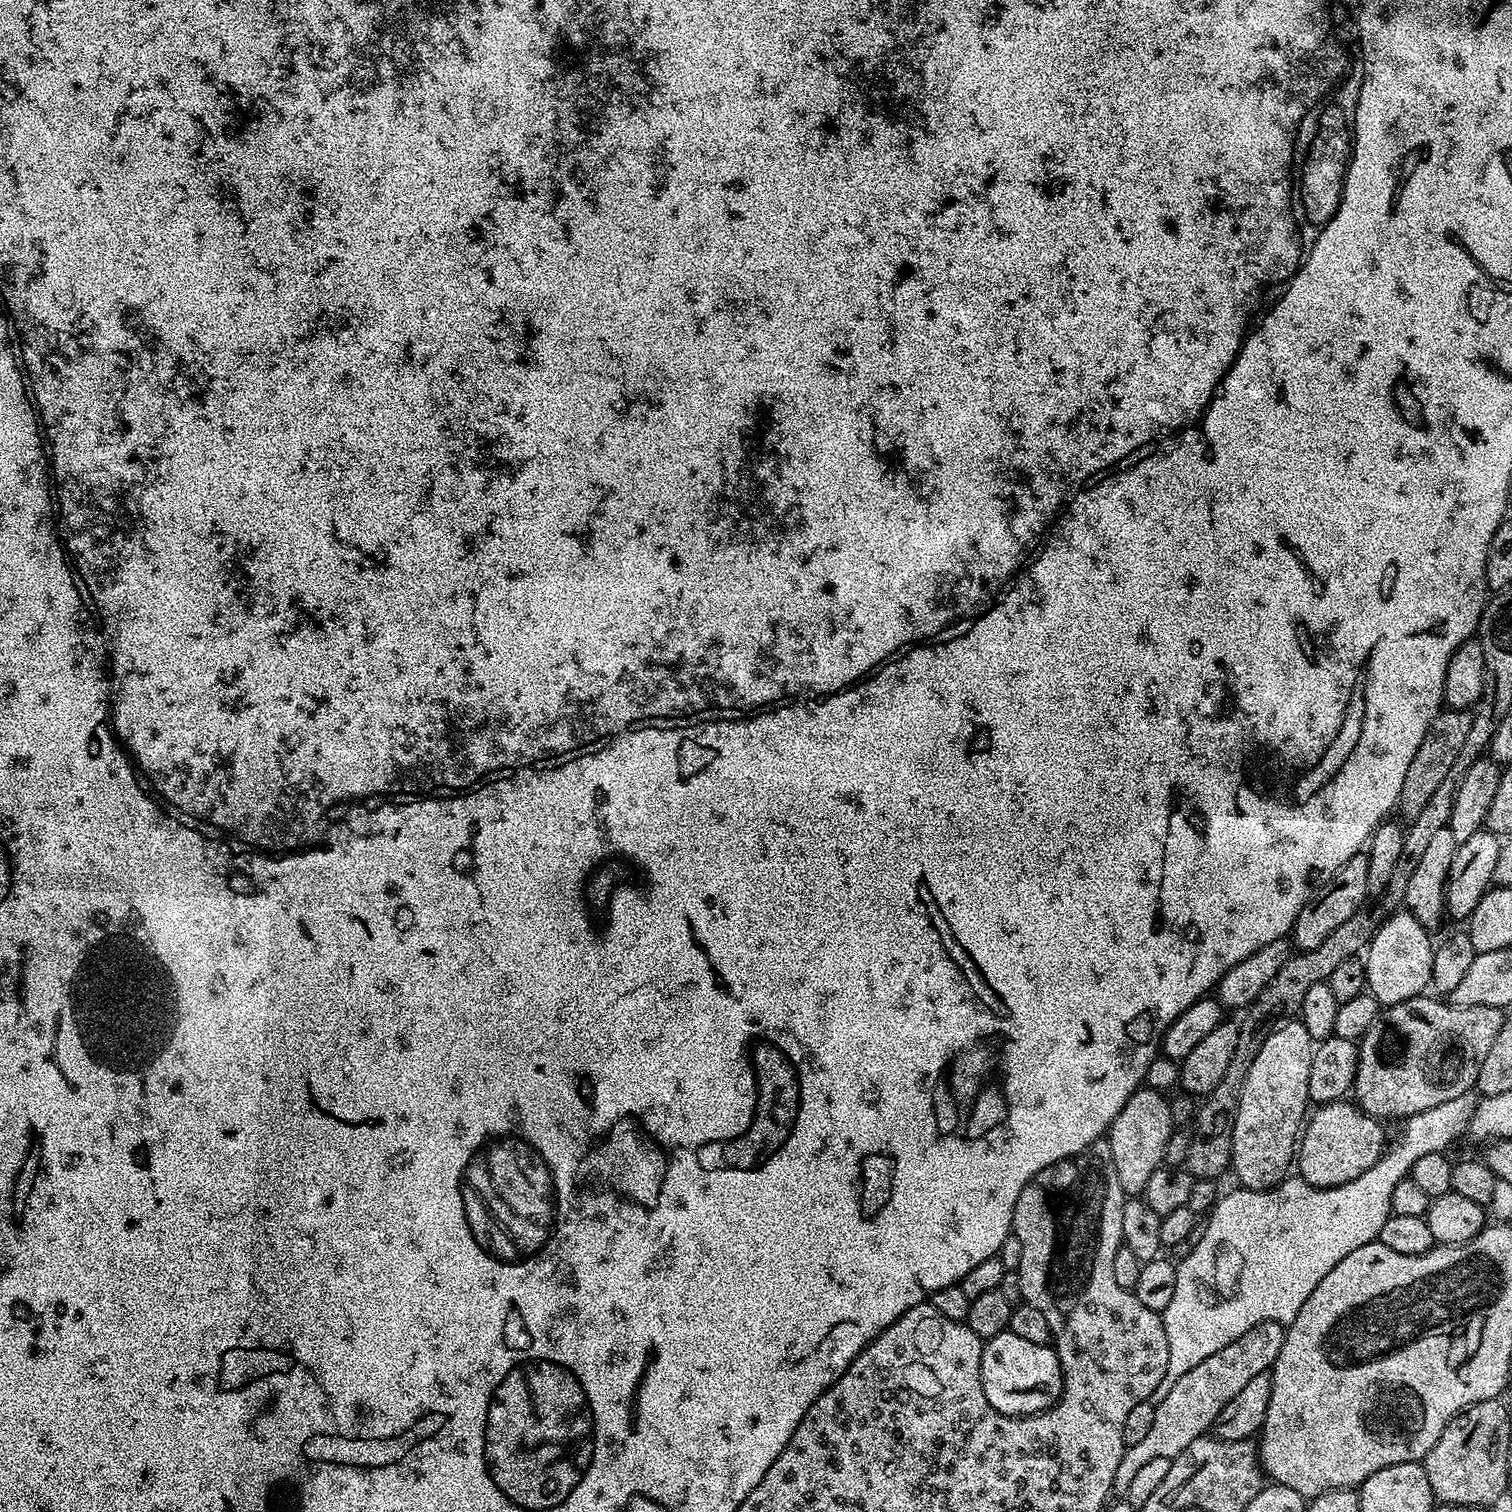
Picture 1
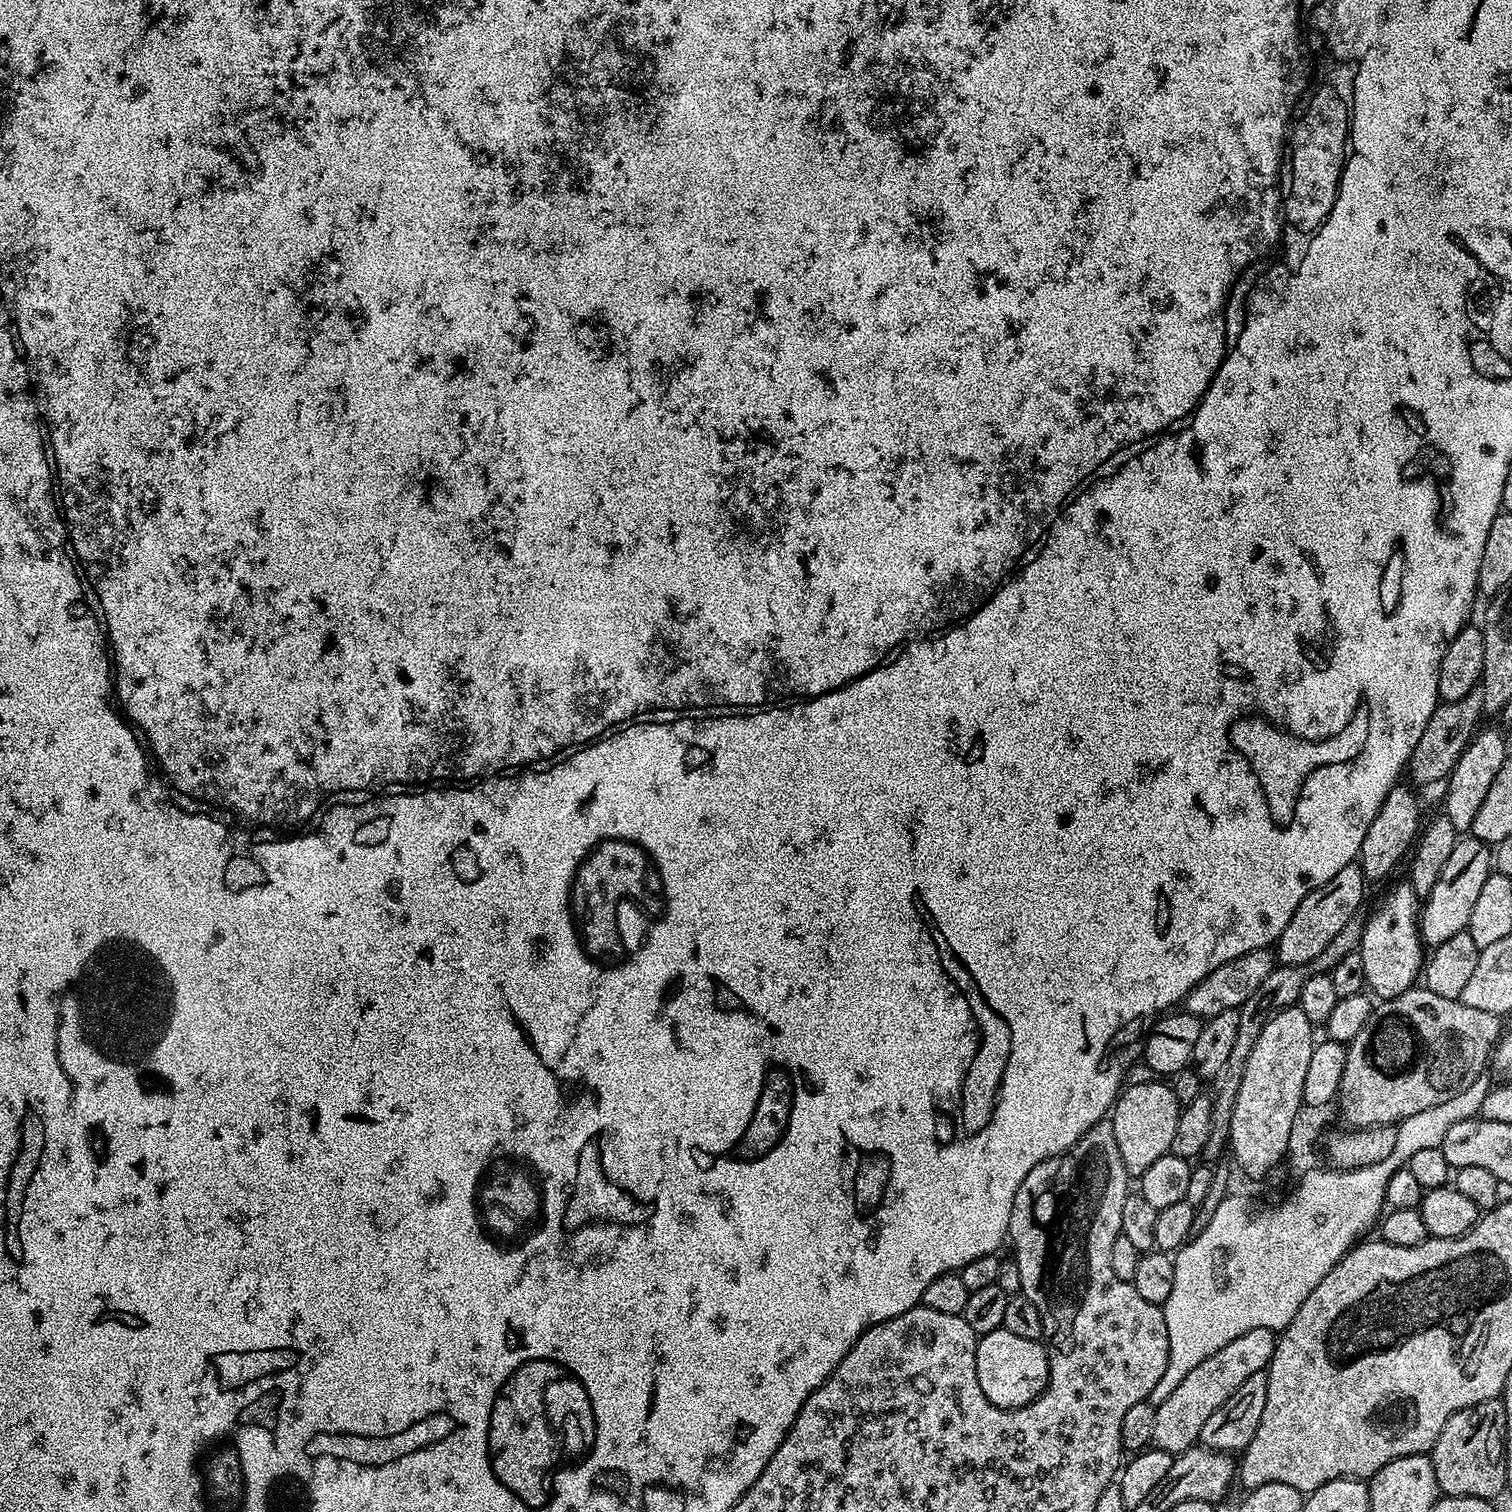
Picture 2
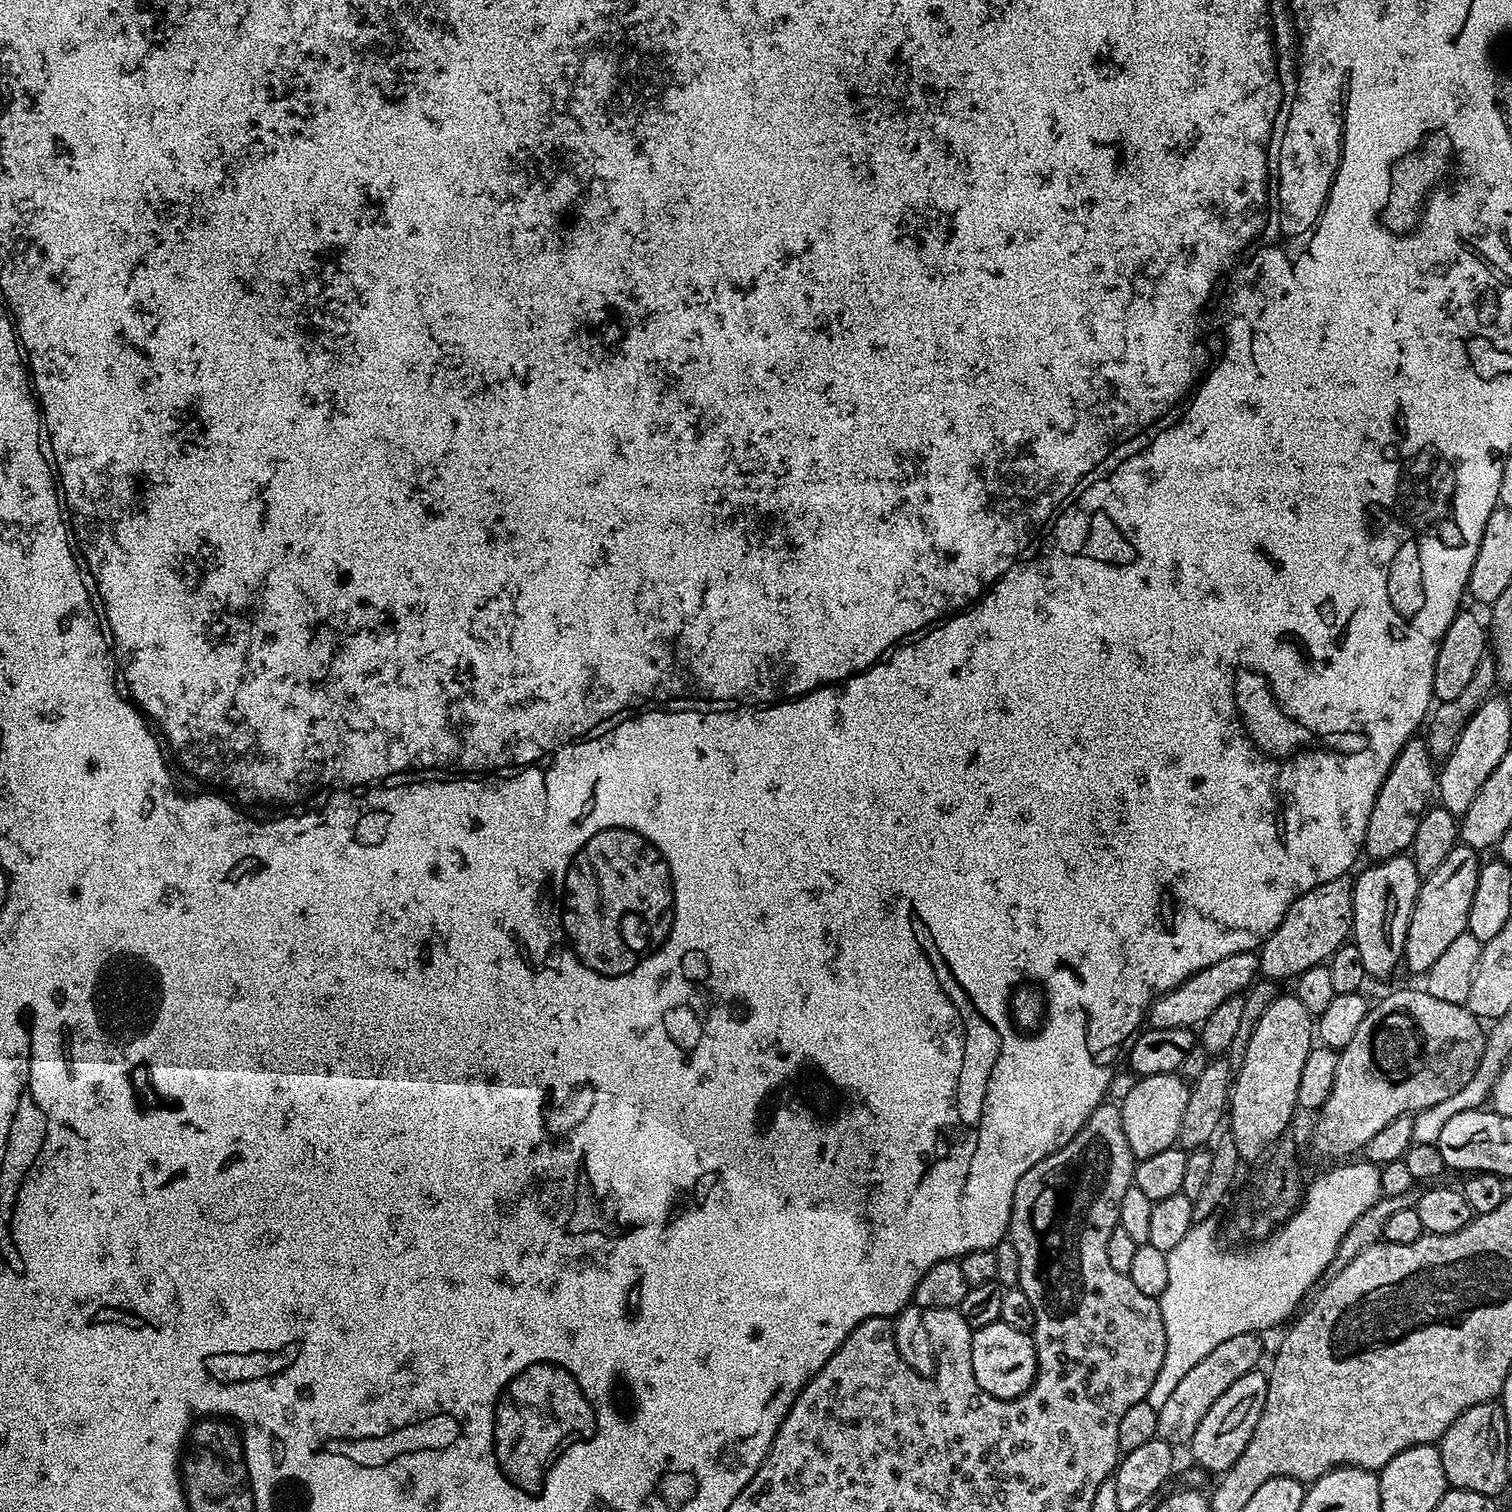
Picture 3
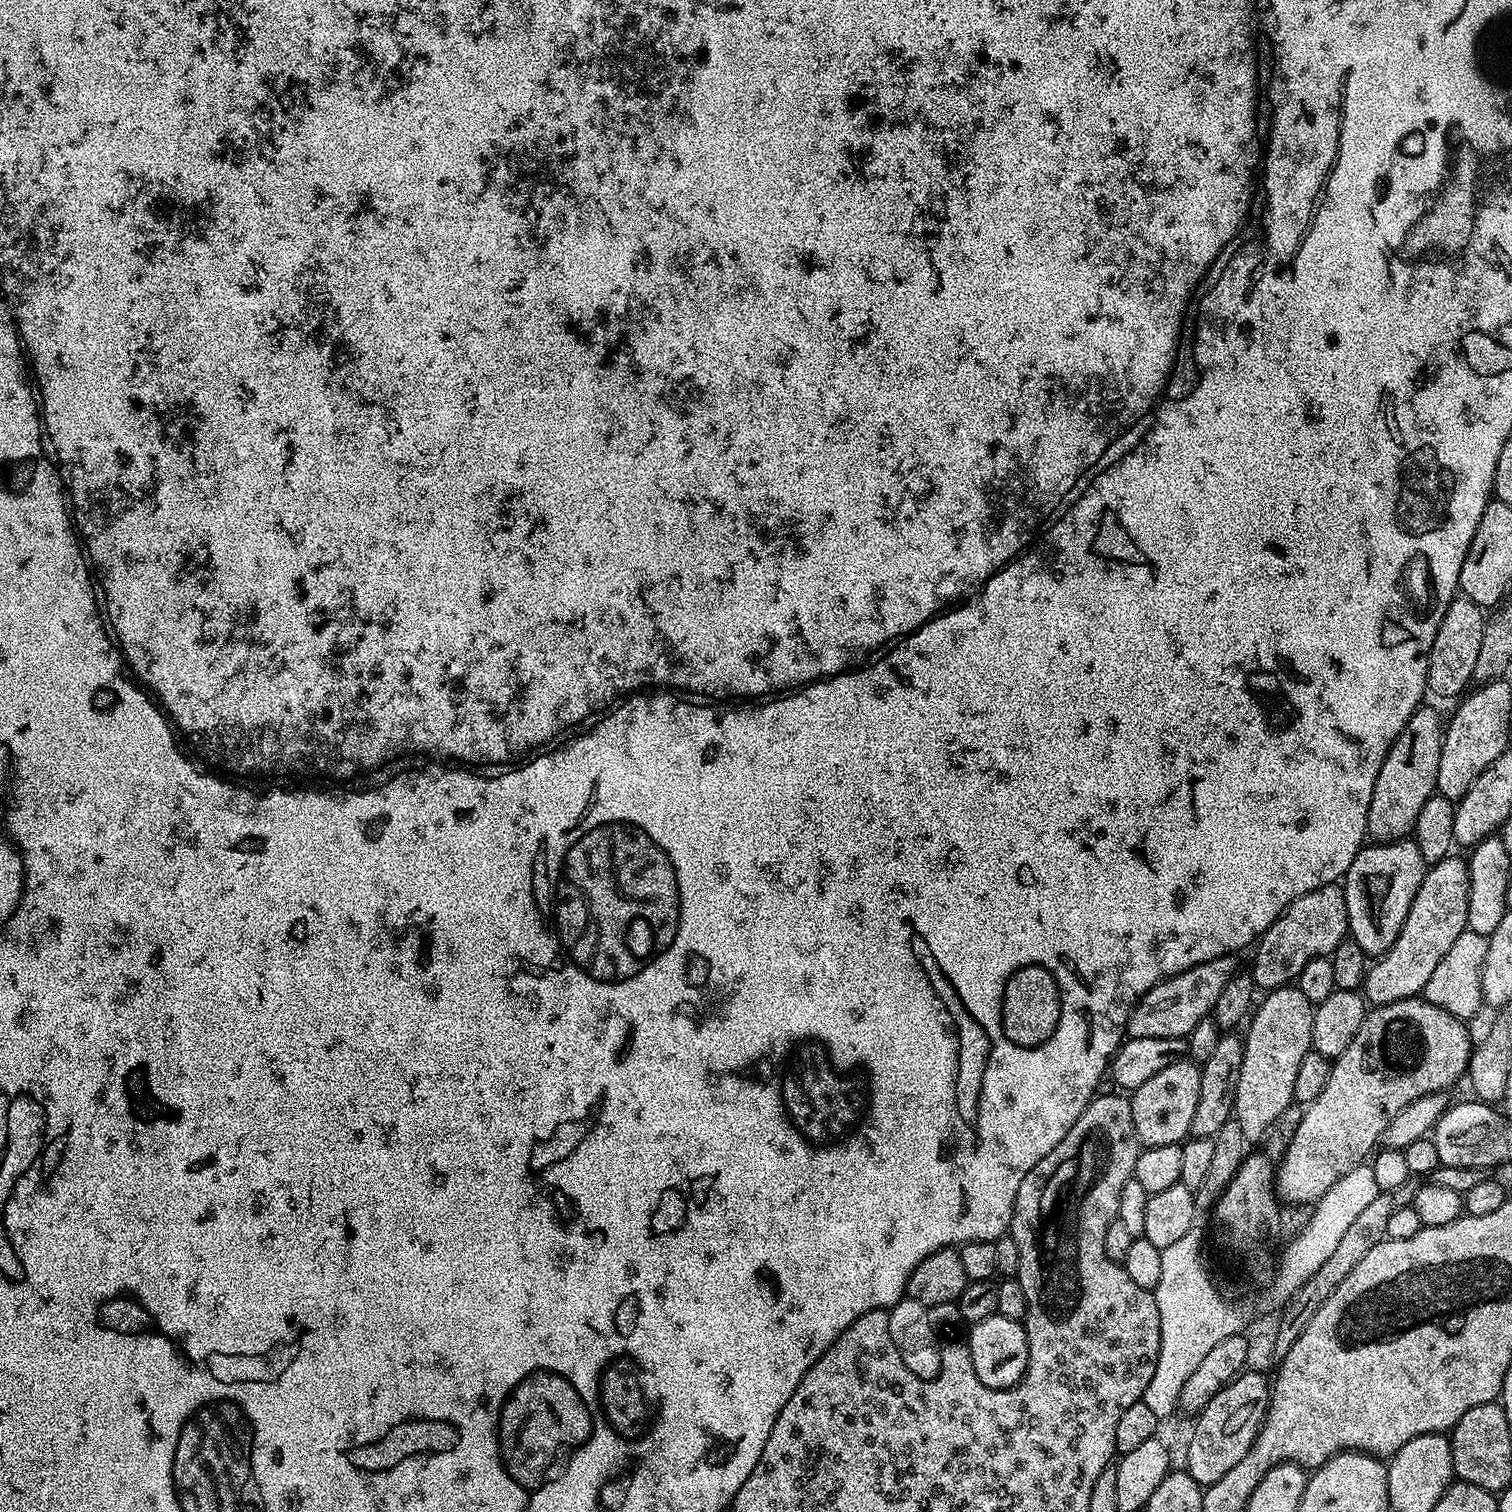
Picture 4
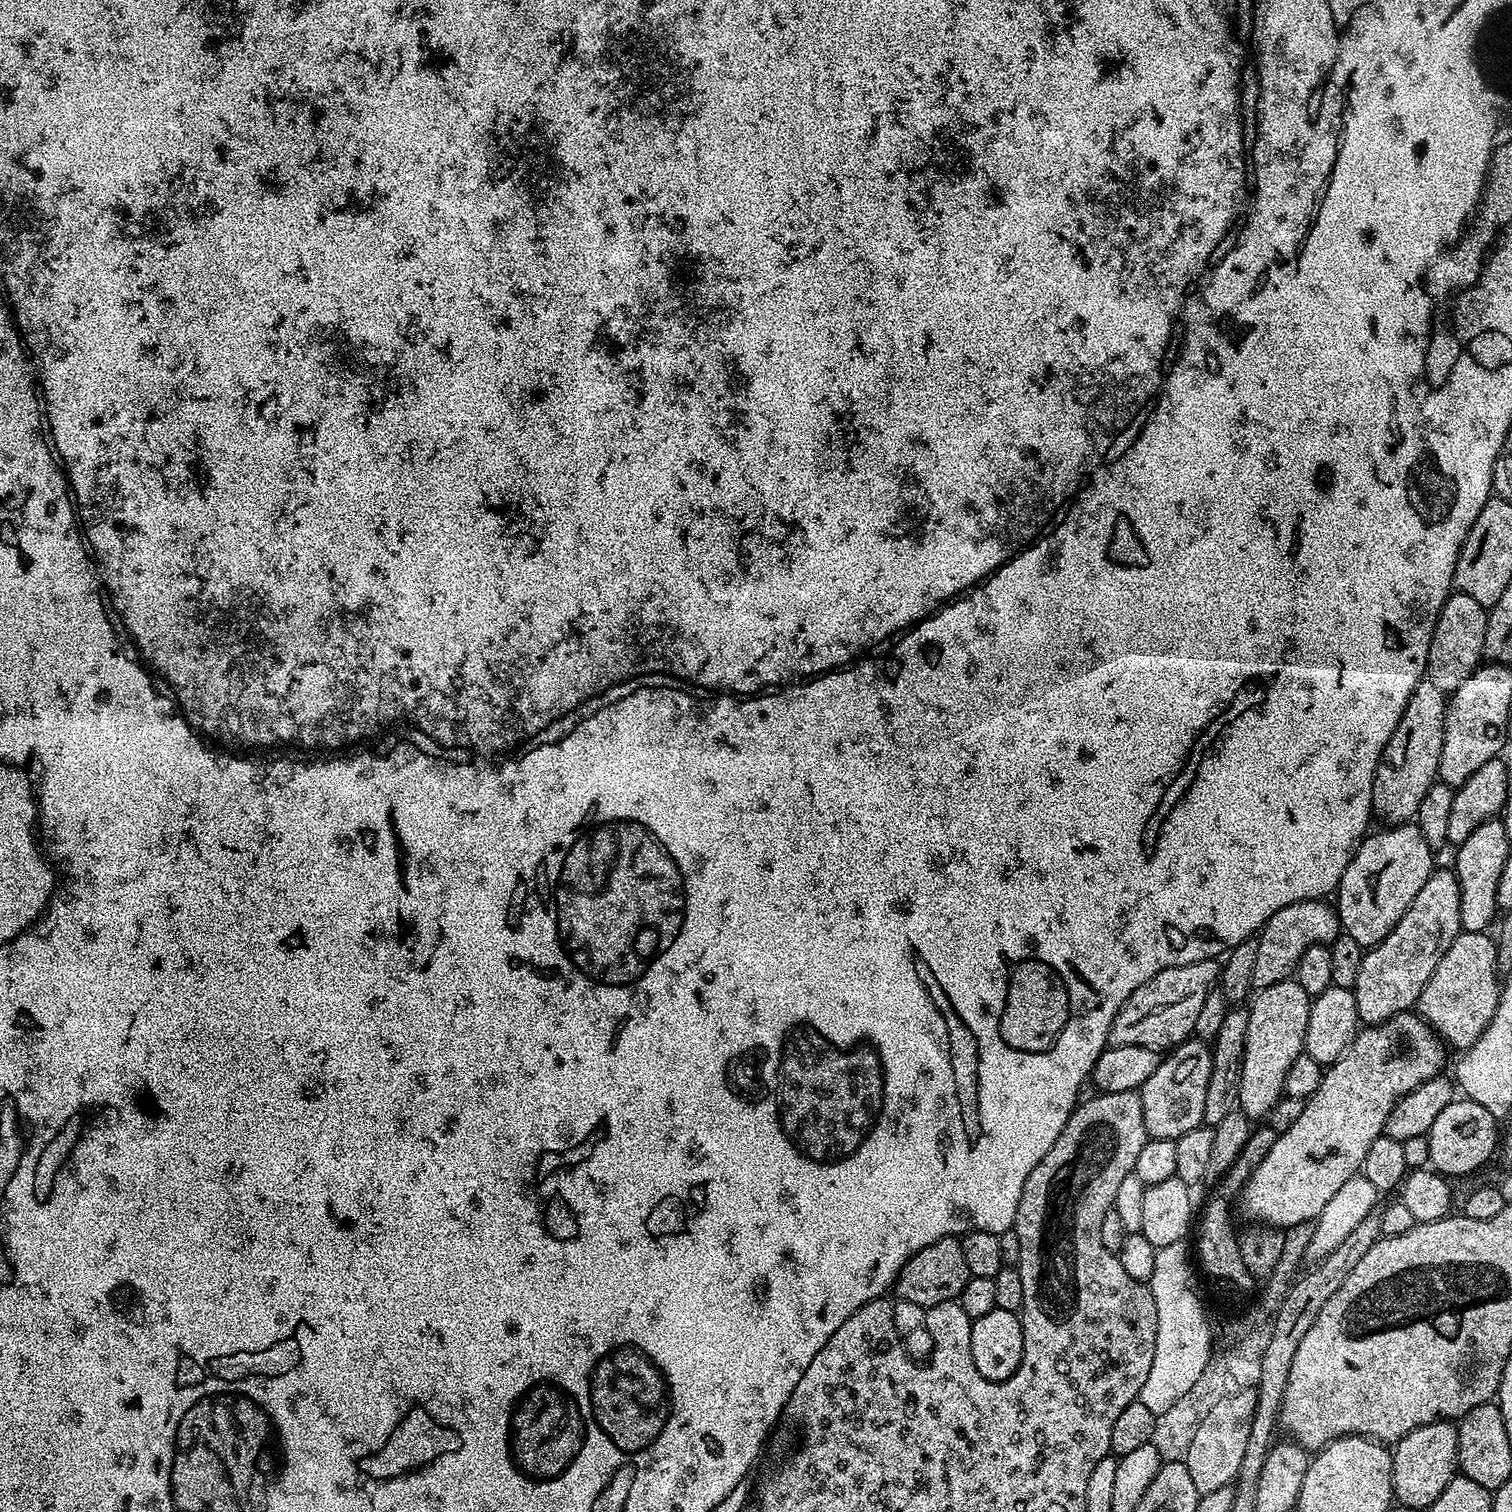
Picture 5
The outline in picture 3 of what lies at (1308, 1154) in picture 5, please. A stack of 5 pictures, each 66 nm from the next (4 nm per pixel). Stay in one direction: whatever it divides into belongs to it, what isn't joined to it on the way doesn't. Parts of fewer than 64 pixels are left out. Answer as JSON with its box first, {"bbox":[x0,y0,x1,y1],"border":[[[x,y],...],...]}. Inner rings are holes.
{"bbox":[1312,987,1486,1162],"border":[[[1423,987],[1400,988],[1368,1009],[1362,1026],[1345,1048],[1339,1049],[1338,1071],[1334,1073],[1334,1086],[1326,1102],[1318,1111],[1316,1125],[1312,1128],[1312,1148],[1320,1156],[1329,1156],[1332,1162],[1352,1158],[1378,1134],[1400,1116],[1407,1116],[1446,1102],[1474,1078],[1478,1062],[1484,1053],[1486,1028],[1467,1006],[1442,1002]]]}

